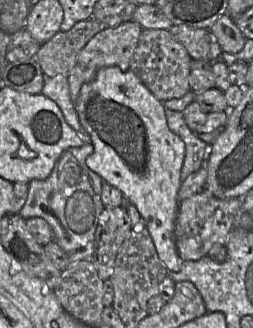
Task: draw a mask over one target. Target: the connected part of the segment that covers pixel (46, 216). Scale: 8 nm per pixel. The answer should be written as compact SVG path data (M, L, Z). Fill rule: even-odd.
M83 142L81 147L66 149L46 179L29 182L27 199L19 213L24 219L43 218L52 228L53 241L62 248L72 263L92 260L99 216L105 209L101 200L103 180L85 162L93 153L94 147Z

